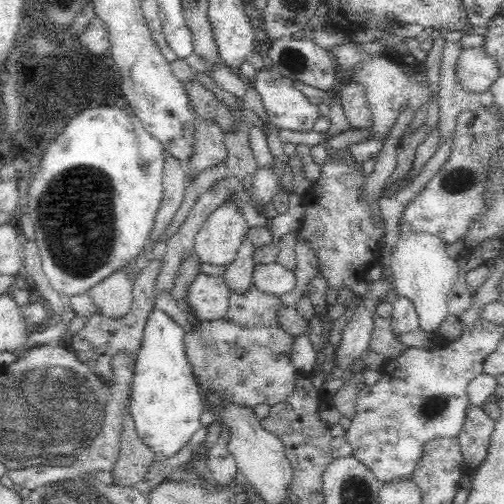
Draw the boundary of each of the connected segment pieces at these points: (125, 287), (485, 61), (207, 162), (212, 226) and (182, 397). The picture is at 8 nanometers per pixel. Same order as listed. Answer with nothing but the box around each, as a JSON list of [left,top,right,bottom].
[[87,263,137,318],[455,47,500,94],[184,119,227,181],[193,201,249,266],[128,309,202,457]]

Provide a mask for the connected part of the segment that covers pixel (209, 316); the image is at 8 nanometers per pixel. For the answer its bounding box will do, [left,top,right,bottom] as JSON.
[182,274,230,321]

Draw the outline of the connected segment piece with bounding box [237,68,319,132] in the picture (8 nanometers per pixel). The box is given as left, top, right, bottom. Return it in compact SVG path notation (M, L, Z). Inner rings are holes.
M275 69L257 70L254 81L238 73L247 86L254 86L262 100L268 120L280 129L312 131L319 109L301 94L293 84L285 84L282 74Z

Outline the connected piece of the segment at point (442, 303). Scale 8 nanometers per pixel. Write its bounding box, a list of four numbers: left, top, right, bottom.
[390,227,463,333]

